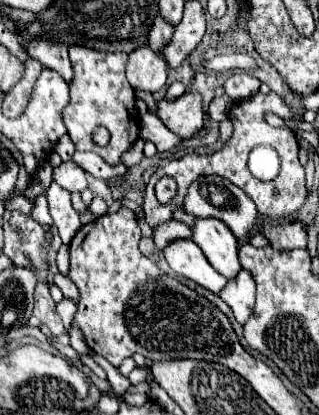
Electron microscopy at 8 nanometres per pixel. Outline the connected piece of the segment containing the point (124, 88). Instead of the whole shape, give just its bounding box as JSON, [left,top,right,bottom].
[64,45,140,165]

